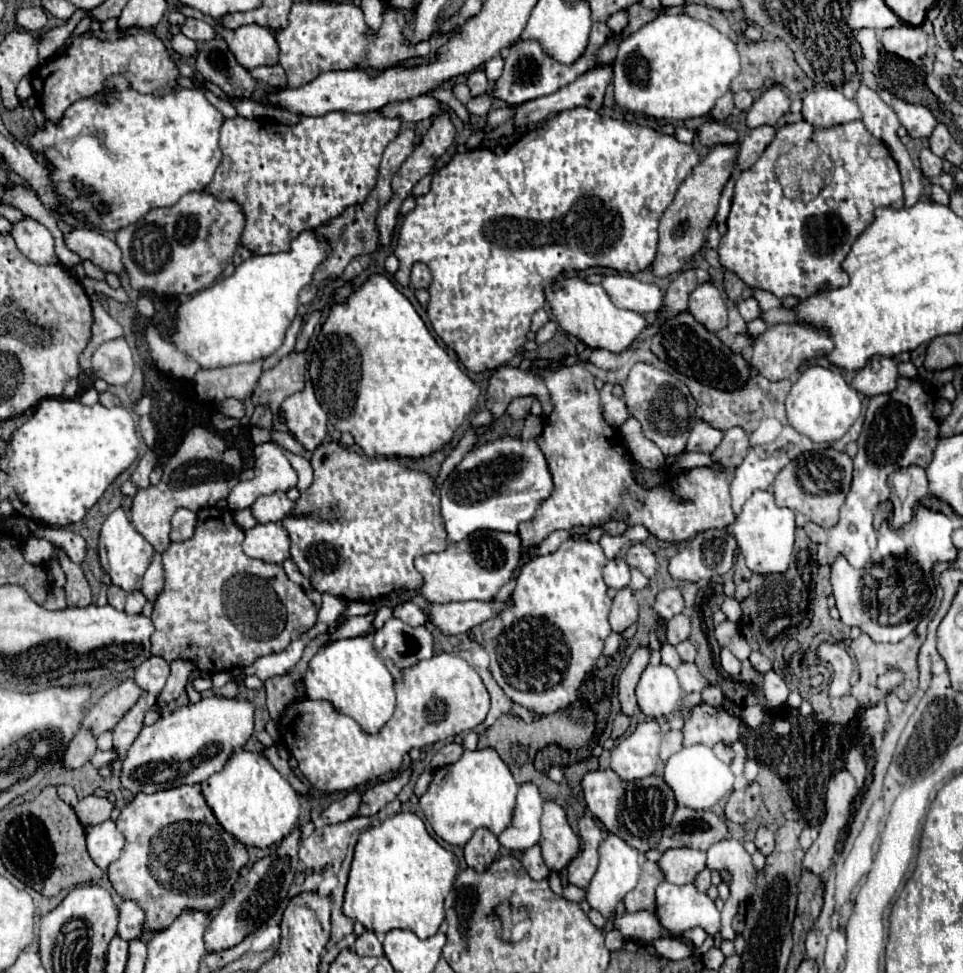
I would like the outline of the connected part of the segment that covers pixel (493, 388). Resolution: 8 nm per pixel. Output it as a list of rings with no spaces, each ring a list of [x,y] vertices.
[[[498,367],[492,371],[486,387],[486,401],[494,421],[506,413],[506,407],[514,397],[522,395],[538,397],[544,407],[544,415],[552,411],[548,389],[540,377],[534,377],[532,373],[520,371],[516,367]]]

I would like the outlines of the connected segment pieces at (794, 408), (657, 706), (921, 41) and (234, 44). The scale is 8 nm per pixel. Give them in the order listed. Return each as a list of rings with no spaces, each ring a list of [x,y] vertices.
[[[810,367],[796,379],[786,395],[788,423],[816,443],[832,443],[840,439],[861,416],[861,401],[862,395],[852,389],[840,373],[826,367]]]
[[[648,665],[638,681],[636,697],[644,715],[648,717],[668,717],[676,711],[678,699],[682,695],[678,677],[668,665]]]
[[[906,23],[880,31],[880,43],[884,51],[900,55],[908,61],[918,61],[930,47],[928,35],[920,27],[912,27]]]
[[[244,25],[240,29],[222,29],[222,37],[244,69],[278,63],[278,43],[266,27]]]

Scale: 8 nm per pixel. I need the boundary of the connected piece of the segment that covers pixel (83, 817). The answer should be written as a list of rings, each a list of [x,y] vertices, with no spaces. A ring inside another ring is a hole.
[[[90,795],[90,797],[84,797],[82,801],[78,801],[78,805],[74,807],[78,819],[84,823],[84,825],[98,825],[106,819],[110,819],[110,813],[112,813],[112,803],[104,797],[96,797],[96,795]]]

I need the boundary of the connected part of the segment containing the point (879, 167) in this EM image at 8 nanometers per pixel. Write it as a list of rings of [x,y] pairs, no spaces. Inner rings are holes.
[[[804,119],[784,125],[762,157],[736,179],[728,231],[718,249],[720,263],[734,271],[748,287],[770,291],[776,297],[792,295],[802,299],[820,291],[826,283],[842,287],[848,283],[848,275],[840,263],[860,233],[874,221],[874,211],[880,207],[904,207],[900,173],[888,147],[884,147],[860,119],[830,127],[814,127]],[[792,139],[816,139],[816,143],[828,147],[834,163],[828,199],[820,197],[816,203],[796,203],[796,199],[788,199],[780,191],[776,171],[772,169],[776,169],[776,155],[780,155]]]

